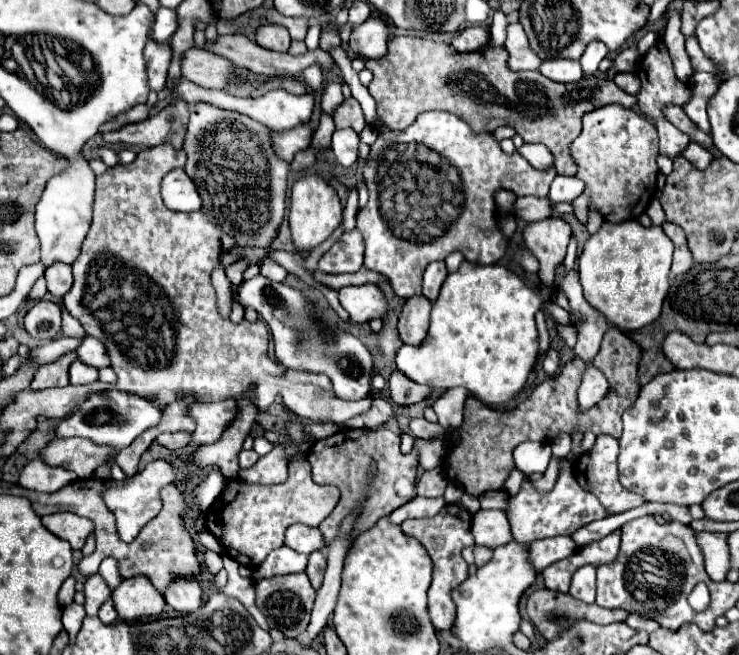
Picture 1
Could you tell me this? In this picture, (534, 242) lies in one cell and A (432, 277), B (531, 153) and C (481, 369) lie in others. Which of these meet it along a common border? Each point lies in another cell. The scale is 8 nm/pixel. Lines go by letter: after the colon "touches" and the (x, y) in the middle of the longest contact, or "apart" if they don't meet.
A: apart
B: apart
C: touches (547, 286)

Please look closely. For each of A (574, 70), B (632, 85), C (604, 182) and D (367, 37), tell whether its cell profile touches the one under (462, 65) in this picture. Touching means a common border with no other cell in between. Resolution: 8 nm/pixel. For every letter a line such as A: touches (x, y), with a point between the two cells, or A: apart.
A: touches (558, 81)
B: touches (623, 89)
C: touches (581, 128)
D: touches (383, 55)

